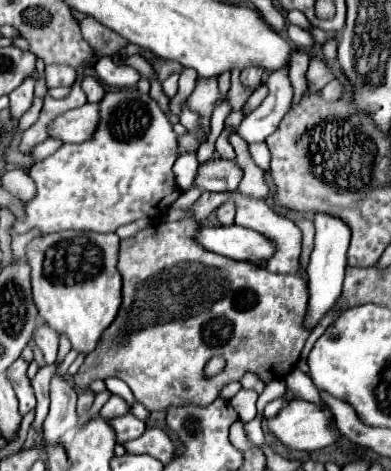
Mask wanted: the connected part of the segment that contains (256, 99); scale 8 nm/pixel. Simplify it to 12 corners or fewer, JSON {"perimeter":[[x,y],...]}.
{"perimeter":[[267,86],[260,88],[250,96],[242,108],[245,116],[250,114],[268,95]]}

